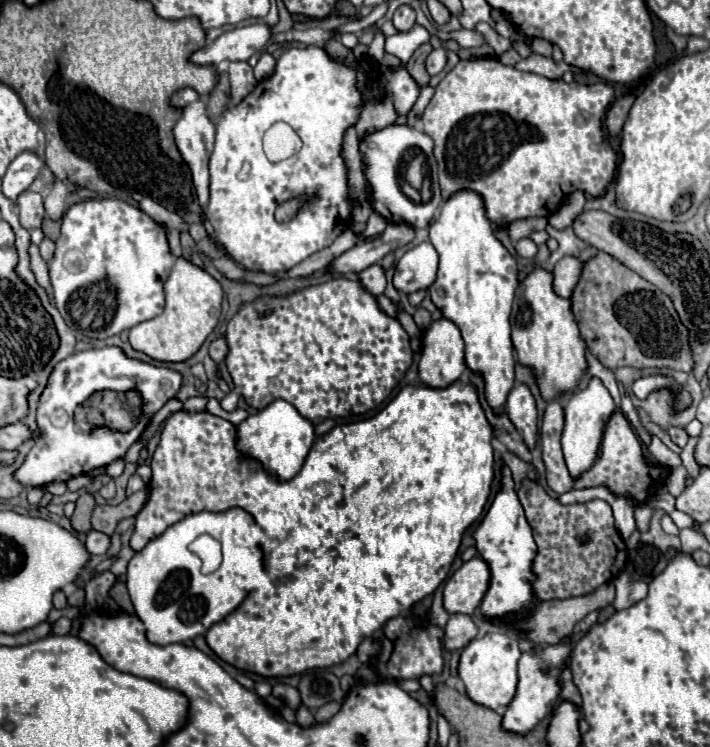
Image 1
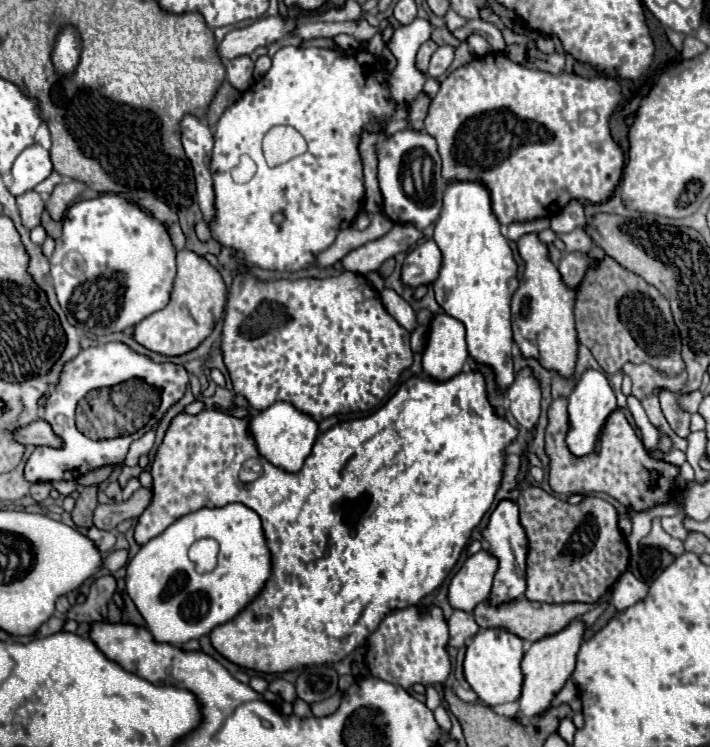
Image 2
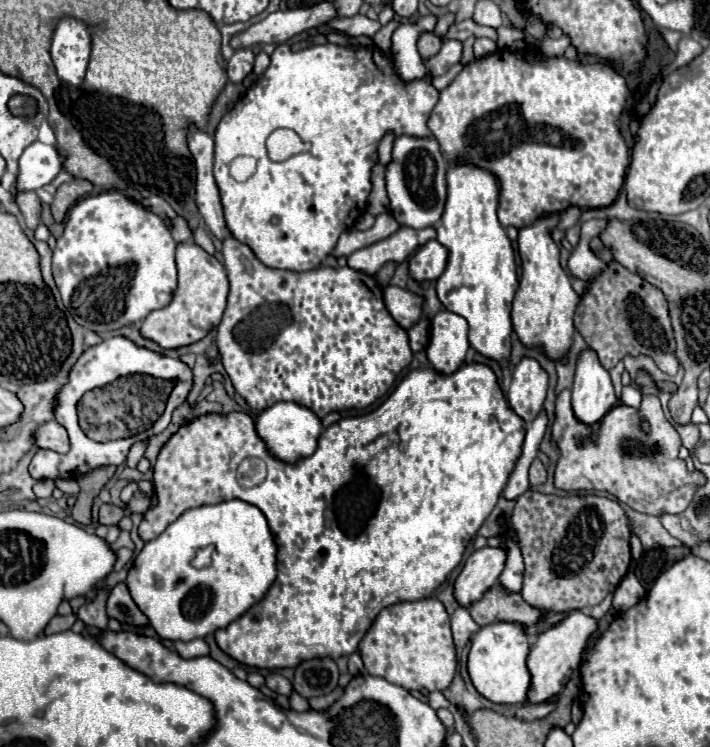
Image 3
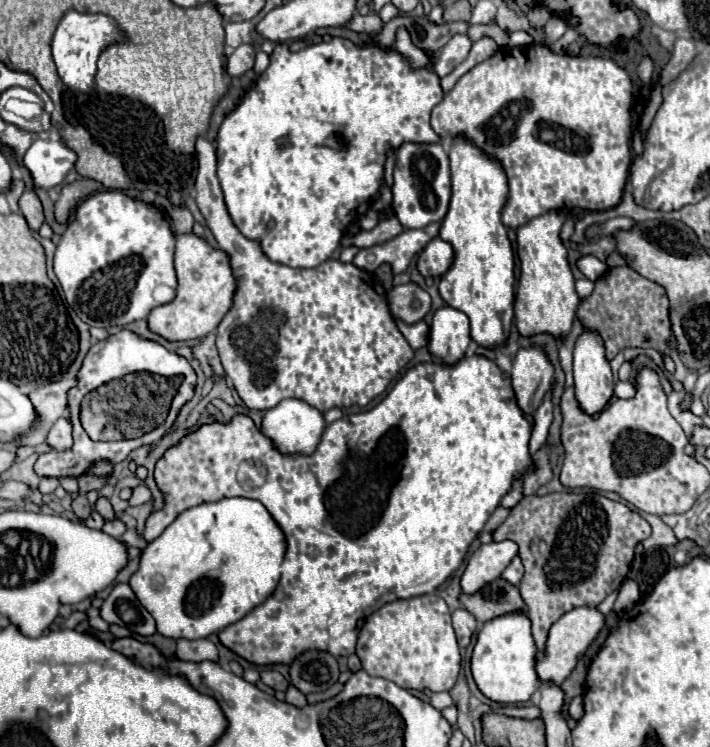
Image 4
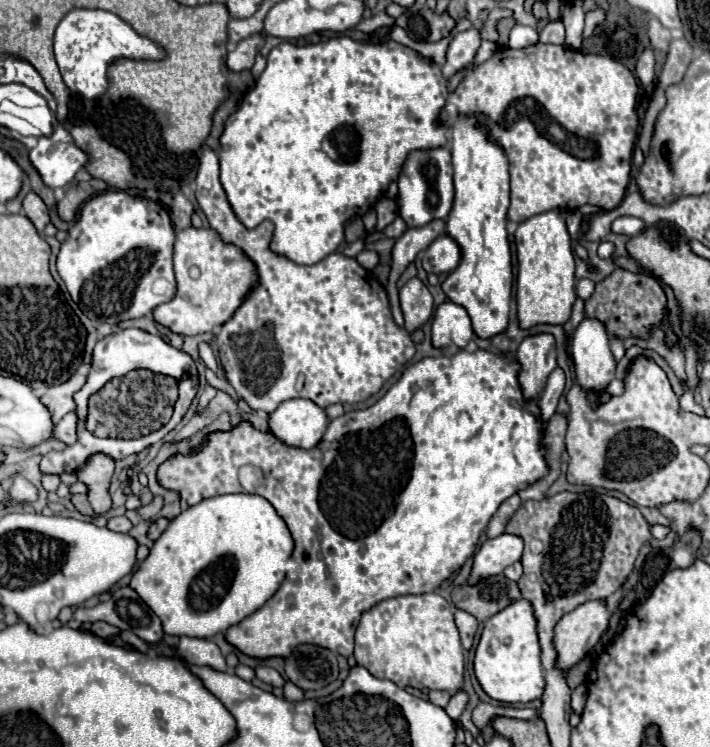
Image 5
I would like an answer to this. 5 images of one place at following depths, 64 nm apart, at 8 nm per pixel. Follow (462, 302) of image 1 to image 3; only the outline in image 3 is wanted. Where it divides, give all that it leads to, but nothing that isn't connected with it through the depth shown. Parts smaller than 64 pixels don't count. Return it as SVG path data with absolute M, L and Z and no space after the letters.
M454 164L448 174L446 208L436 226L436 240L448 250L448 264L436 282L436 292L442 306L462 316L470 330L470 346L484 358L496 360L500 368L510 366L510 304L518 288L516 262L512 242L508 240L496 216L498 182L492 174Z

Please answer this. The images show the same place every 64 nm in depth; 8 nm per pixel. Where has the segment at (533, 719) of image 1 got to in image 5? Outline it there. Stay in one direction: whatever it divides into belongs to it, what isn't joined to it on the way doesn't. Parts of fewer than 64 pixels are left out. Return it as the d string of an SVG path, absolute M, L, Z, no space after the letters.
M600 600L586 602L562 616L554 628L556 668L568 672L576 662L580 662L600 640L602 632L608 628L608 620L610 614Z

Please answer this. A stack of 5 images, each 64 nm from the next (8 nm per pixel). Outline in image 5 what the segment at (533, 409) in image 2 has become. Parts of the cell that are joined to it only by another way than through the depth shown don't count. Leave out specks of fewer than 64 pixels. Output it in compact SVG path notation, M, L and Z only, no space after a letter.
M550 334L526 338L516 350L516 362L520 364L518 382L524 400L536 400L556 368L554 338Z

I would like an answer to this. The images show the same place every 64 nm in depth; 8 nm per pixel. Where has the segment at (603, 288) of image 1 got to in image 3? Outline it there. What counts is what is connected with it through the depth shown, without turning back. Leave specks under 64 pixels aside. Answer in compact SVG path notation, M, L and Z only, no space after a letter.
M616 260L608 262L606 272L588 282L588 290L580 296L574 316L574 328L580 332L588 348L592 348L606 370L612 370L626 356L650 356L656 366L674 376L680 368L676 358L676 340L668 316L668 302L664 294L648 284L638 274L626 270Z

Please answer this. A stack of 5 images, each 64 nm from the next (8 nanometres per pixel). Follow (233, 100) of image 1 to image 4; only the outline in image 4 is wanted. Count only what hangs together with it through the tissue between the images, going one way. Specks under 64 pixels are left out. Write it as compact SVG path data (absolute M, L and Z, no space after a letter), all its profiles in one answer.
M240 44L232 52L232 56L228 56L228 62L226 62L226 70L232 78L242 76L252 66L254 66L254 46L250 46L250 44Z

